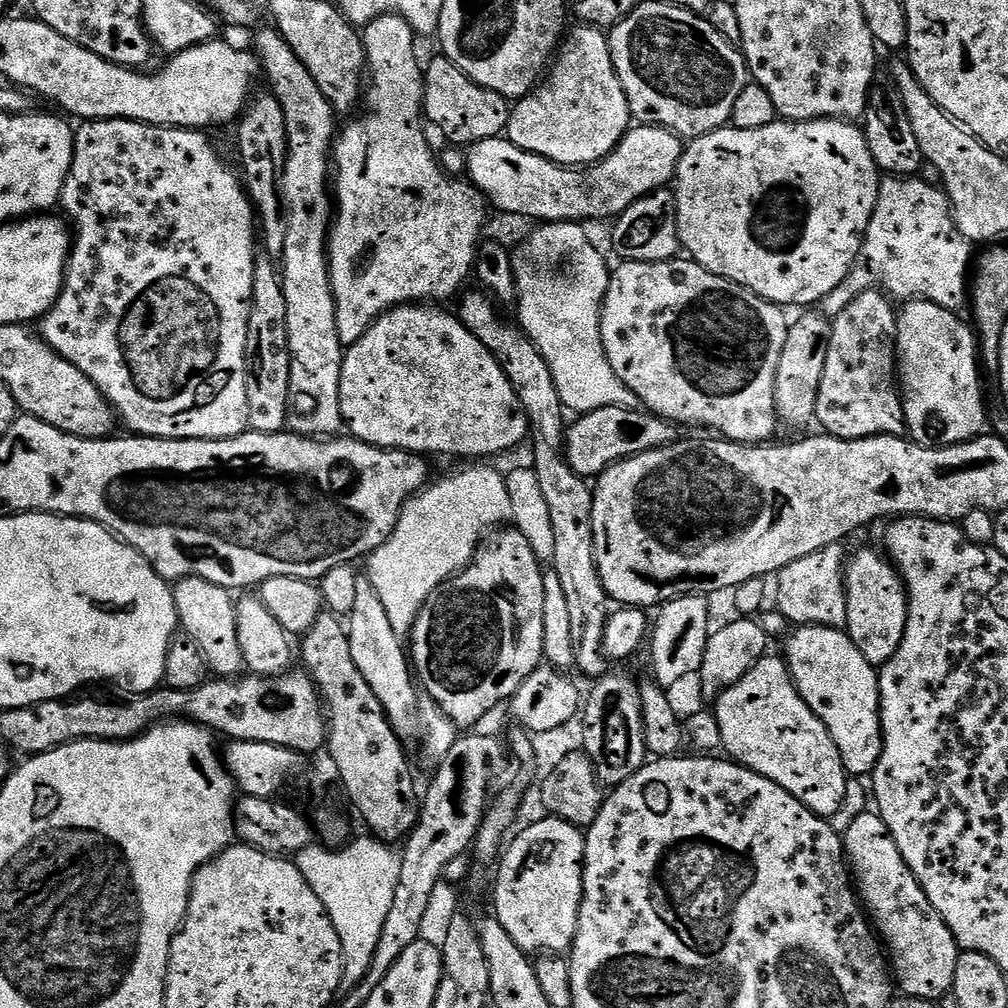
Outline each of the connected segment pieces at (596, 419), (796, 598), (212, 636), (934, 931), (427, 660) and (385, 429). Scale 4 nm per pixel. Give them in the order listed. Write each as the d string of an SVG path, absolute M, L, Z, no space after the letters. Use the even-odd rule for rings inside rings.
M606 406L602 410L577 415L566 428L566 455L568 464L580 476L601 476L612 464L646 450L658 450L678 439L677 425L671 420L653 416L647 410L626 410L618 406Z
M843 543L831 544L830 546L822 546L822 550L814 550L814 554L806 554L806 558L798 558L798 562L790 562L790 566L783 568L781 572L775 573L774 581L776 580L776 588L774 584L774 596L776 592L775 611L781 612L792 626L807 626L810 628L839 628L847 629L848 626L848 611L846 610L846 586L844 585L844 569L846 561L850 555L849 549L844 549Z
M188 576L175 581L172 597L179 627L202 649L208 671L216 678L236 678L245 671L242 646L238 646L236 600L227 588L206 582L206 578Z
M875 811L863 812L861 816L854 818L850 830L842 833L842 839L844 855L858 893L858 899L890 957L890 968L894 973L895 983L897 980L901 990L904 991L901 993L908 998L933 1002L939 1001L939 996L947 997L952 990L954 967L954 952L944 948L944 936L946 940L948 927L946 922L942 922L938 910L934 910L934 906L926 898L926 894L920 883L914 878L910 866L906 866L894 838L888 833L886 822Z
M500 526L495 530L489 531L484 539L476 545L476 553L472 556L472 562L463 570L451 576L445 584L440 585L436 591L426 598L426 602L420 607L420 613L416 615L416 621L412 624L410 641L410 668L418 681L419 687L424 688L427 699L435 702L440 711L445 712L449 718L456 724L457 729L472 730L476 723L483 716L488 716L500 703L511 701L512 695L526 682L526 678L535 668L541 667L544 660L544 651L542 650L542 582L544 581L544 572L542 571L541 561L536 559L534 550L530 542L515 526Z
M428 302L419 304L401 304L398 308L391 308L389 312L378 317L358 342L354 342L346 348L344 361L342 362L342 374L340 375L340 418L346 425L347 431L353 437L367 444L373 444L379 448L396 448L400 452L414 452L417 454L427 454L432 456L496 456L499 452L508 452L511 448L516 448L520 443L527 441L530 436L530 425L528 415L522 410L502 366L466 330L466 326L460 321L459 315L443 312L443 307L433 306Z

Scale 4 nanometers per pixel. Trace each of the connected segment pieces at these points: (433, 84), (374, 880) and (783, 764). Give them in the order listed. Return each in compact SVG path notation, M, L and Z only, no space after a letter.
M436 54L424 74L423 115L427 123L442 130L448 142L471 146L483 140L495 140L507 129L510 104L494 90L474 82L454 61Z
M373 836L365 837L354 838L338 851L313 844L294 857L299 873L314 894L318 894L318 902L322 902L330 922L334 922L334 930L338 930L344 955L342 984L345 989L358 987L366 970L370 970L378 938L382 938L382 925L386 923L394 902L394 890L401 877L404 857L399 847L392 847Z
M764 655L734 686L715 697L714 715L723 751L743 768L778 782L814 814L831 818L846 798L850 779L842 766L842 754L838 754L828 727L798 694L787 663L772 655Z

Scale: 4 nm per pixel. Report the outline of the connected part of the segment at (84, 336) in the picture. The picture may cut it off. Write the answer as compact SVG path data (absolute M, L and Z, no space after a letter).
M85 120L79 126L74 132L74 158L59 202L63 215L74 225L72 250L60 296L39 321L39 335L59 356L96 383L129 433L157 436L160 440L225 440L240 436L248 428L246 334L252 309L256 244L258 248L258 217L241 177L224 165L215 146L200 130L162 128L137 120Z

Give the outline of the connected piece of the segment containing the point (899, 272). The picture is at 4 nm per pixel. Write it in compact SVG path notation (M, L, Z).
M890 175L881 179L878 202L874 206L870 226L866 226L864 241L850 274L846 274L846 278L842 278L842 282L838 282L838 286L834 286L834 290L830 290L830 294L826 294L822 301L825 316L835 318L842 314L842 310L846 310L846 306L850 306L850 302L854 302L854 298L858 298L858 294L873 290L887 294L896 302L929 300L953 310L960 310L963 304L965 307L970 296L970 261L973 259L972 252L968 249L971 248L970 241L958 230L956 219L952 217L952 204L948 201L948 195L935 183L927 184L920 179Z

